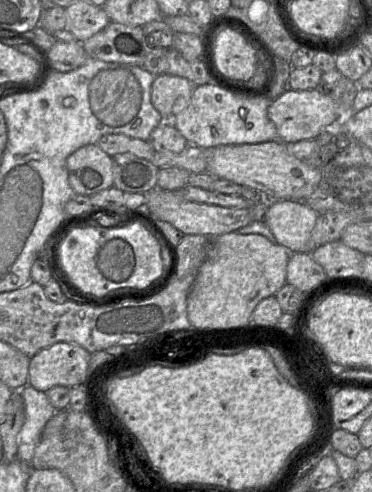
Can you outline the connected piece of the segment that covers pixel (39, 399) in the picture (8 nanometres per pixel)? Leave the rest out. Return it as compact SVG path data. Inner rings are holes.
M29 384L20 390L24 402L25 421L18 434L17 459L29 466L43 428L56 413L45 392Z

